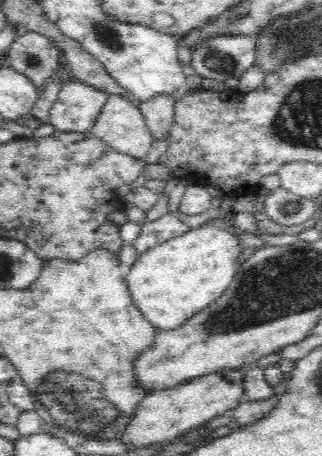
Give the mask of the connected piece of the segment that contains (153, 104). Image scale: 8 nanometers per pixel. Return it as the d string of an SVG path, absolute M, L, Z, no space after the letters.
M157 96L140 104L147 128L154 141L166 141L171 133L174 120L176 98L171 96Z

